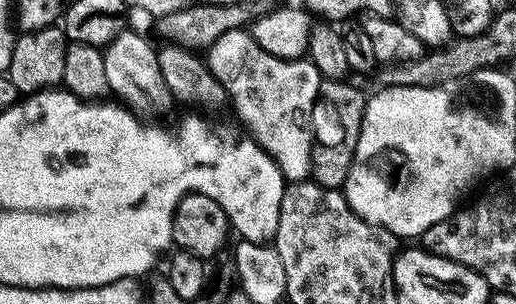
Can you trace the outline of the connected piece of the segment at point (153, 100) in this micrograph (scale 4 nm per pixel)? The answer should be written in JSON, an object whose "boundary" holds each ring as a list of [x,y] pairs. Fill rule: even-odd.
{"boundary":[[[123,30],[102,48],[104,70],[108,77],[108,89],[115,92],[117,99],[122,101],[135,113],[162,112],[169,104],[172,97],[168,86],[164,82],[164,74],[160,74],[160,62],[155,45],[150,45],[138,32]]]}

